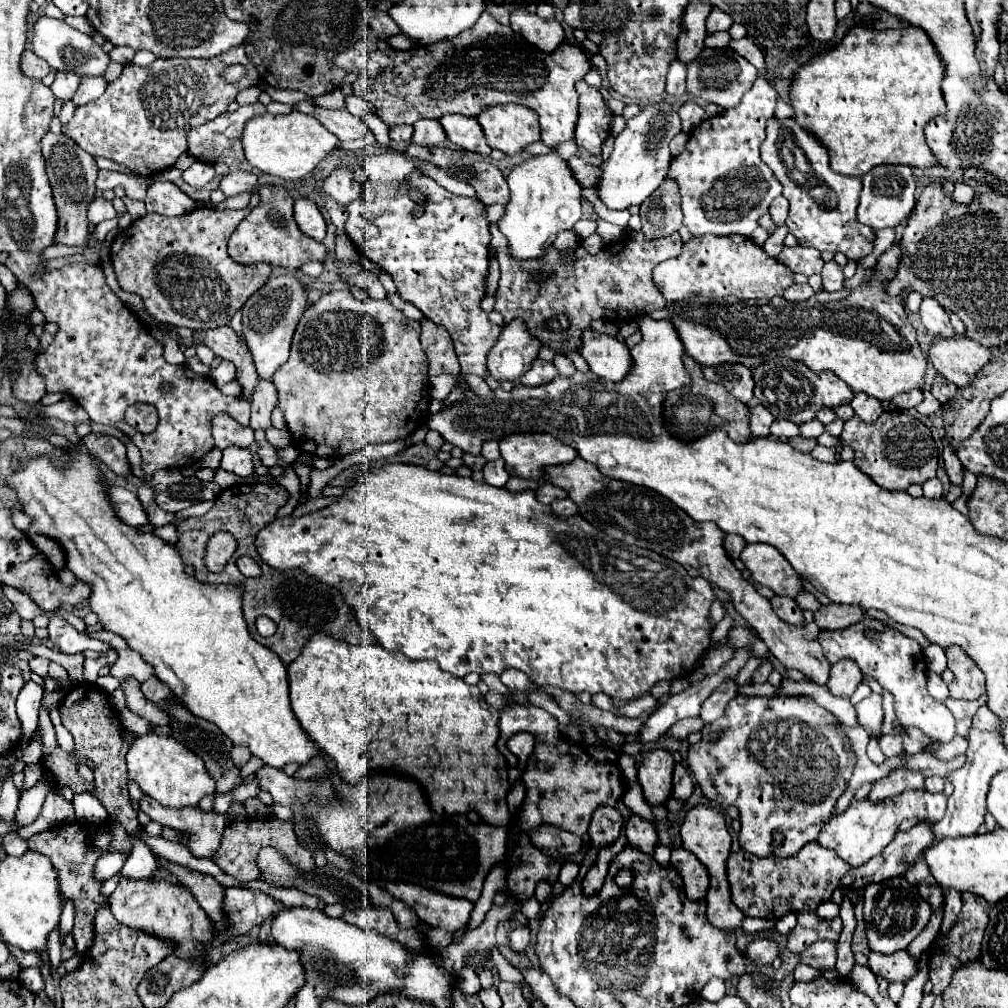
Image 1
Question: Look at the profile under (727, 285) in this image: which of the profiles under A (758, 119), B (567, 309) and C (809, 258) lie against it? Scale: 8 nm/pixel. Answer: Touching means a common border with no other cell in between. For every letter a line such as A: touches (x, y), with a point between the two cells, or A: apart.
A: touches (723, 235)
B: touches (654, 268)
C: touches (786, 266)

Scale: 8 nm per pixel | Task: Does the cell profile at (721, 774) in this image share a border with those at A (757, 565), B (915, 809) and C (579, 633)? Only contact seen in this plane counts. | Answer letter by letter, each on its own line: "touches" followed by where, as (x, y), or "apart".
A: apart
B: touches (823, 826)
C: apart

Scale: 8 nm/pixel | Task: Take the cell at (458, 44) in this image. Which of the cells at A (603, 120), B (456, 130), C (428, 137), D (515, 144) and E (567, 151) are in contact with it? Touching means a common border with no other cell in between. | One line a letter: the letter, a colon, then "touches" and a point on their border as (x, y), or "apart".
A: touches (577, 106)
B: touches (458, 113)
C: touches (425, 118)
D: touches (518, 104)
E: touches (564, 142)

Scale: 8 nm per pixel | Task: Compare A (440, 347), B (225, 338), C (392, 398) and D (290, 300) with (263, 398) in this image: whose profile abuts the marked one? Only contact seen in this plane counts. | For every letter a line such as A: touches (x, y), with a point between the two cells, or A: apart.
A: apart
B: touches (254, 389)
C: touches (276, 392)
D: touches (265, 379)

